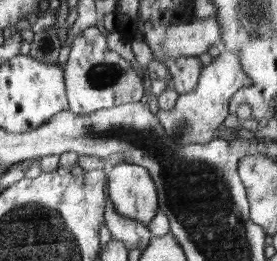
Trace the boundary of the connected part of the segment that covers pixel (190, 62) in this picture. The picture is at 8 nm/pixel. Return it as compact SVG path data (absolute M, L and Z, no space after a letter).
M166 57L161 62L167 67L177 91L186 94L197 85L203 67L196 57Z

